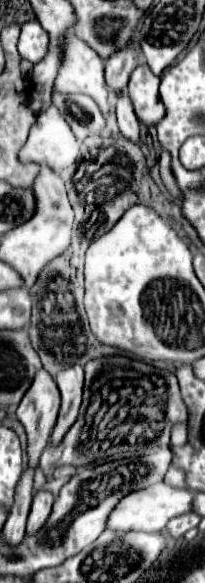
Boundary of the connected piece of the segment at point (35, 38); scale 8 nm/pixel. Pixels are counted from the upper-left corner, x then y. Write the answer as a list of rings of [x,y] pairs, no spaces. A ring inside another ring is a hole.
[[[34,19],[22,25],[20,41],[18,41],[18,51],[22,59],[30,63],[38,63],[48,49],[48,33],[42,29],[42,25]]]

